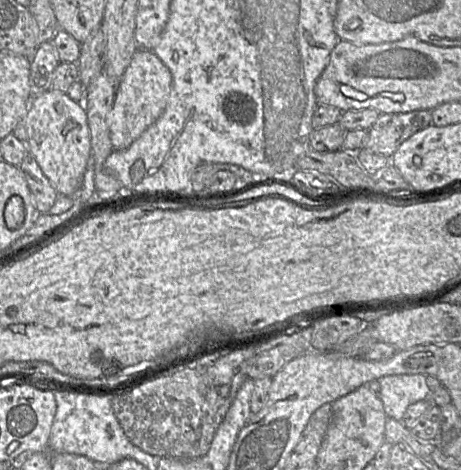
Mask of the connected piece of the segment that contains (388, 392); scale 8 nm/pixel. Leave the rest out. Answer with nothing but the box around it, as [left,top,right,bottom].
[378,374,431,421]

